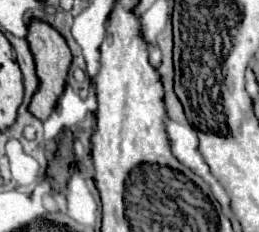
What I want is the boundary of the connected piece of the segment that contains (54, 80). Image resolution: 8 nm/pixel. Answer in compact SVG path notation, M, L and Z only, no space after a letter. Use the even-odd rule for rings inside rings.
M33 20L33 22L31 22L29 32L27 32L27 40L29 40L31 52L33 52L33 56L35 56L37 76L41 78L41 90L35 92L29 110L33 110L33 114L35 114L39 120L47 120L49 114L53 112L55 104L57 104L57 98L59 98L59 96L63 94L63 90L65 90L67 70L69 70L69 66L71 66L71 50L69 50L69 46L67 46L65 38L63 38L55 28L51 28L49 24L39 22L39 20Z

